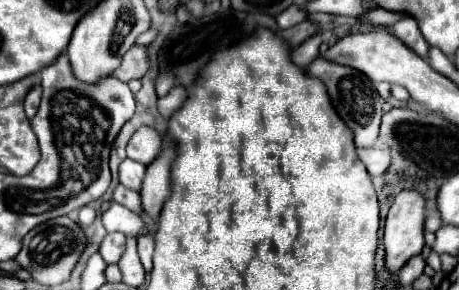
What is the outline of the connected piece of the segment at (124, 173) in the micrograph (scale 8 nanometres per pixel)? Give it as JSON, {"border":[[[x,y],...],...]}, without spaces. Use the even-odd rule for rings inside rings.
{"border":[[[123,160],[121,166],[119,166],[119,180],[125,188],[129,190],[135,190],[135,192],[141,192],[141,184],[143,184],[143,178],[145,178],[145,172],[147,168],[139,162],[133,162],[133,160]]]}

